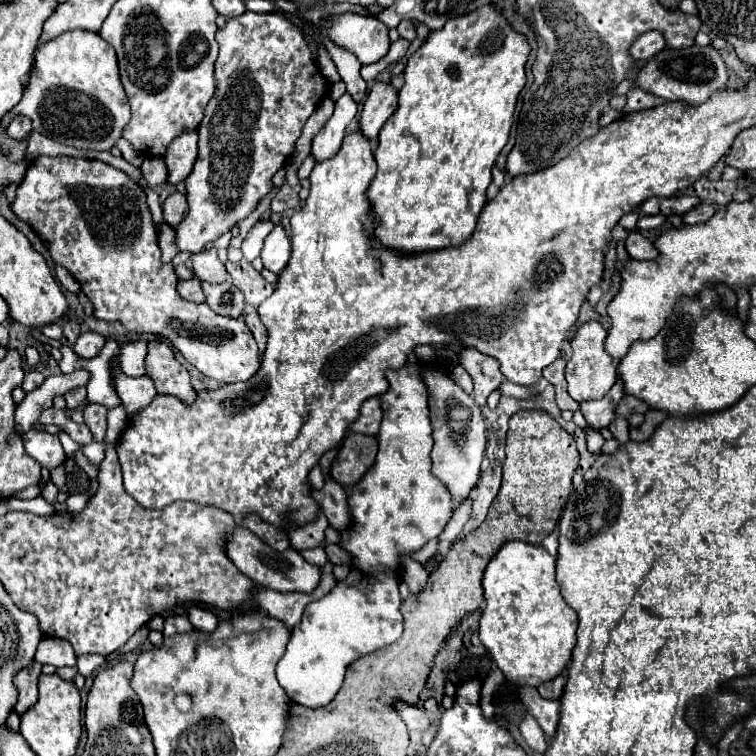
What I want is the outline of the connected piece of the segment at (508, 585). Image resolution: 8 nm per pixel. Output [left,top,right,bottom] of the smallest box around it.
[480,541,578,687]

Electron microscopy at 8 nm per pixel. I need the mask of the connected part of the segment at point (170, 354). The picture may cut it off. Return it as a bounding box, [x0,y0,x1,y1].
[146,341,196,405]

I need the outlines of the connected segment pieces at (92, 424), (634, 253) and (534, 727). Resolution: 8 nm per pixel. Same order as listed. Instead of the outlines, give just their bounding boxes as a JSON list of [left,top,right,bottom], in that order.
[[84,403,108,441],[624,229,658,259],[520,715,548,753]]

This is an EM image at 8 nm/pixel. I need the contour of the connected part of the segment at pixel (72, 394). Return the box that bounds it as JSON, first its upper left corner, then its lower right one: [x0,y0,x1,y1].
[64,387,88,409]

